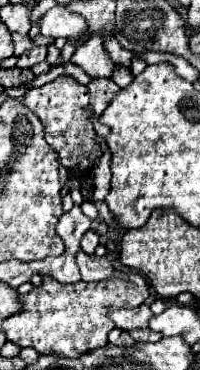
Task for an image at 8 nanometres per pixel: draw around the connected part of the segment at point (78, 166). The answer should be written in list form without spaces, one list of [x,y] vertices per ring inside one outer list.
[[[64,75],[56,81],[44,85],[44,87],[30,87],[24,95],[24,103],[28,109],[32,109],[44,123],[46,141],[54,151],[60,155],[60,163],[72,171],[82,173],[90,169],[102,155],[102,149],[98,145],[98,135],[92,129],[92,111],[90,111],[90,93],[84,85],[80,85],[74,77]]]

